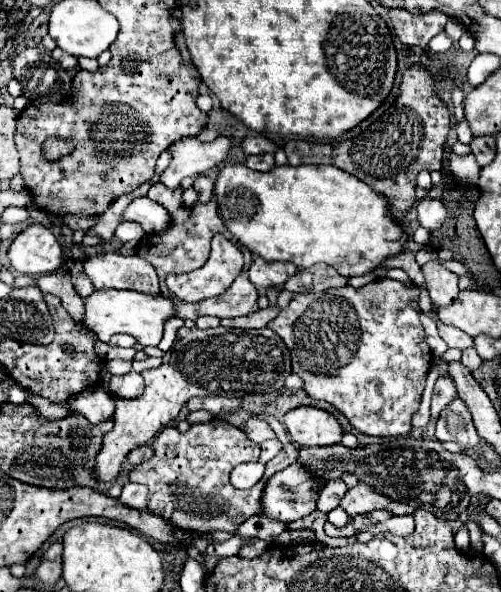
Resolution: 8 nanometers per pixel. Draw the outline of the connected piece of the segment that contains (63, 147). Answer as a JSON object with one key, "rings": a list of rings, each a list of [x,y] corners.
{"rings":[[[52,136],[44,142],[44,158],[48,161],[57,161],[68,152],[72,152],[72,142]]]}

